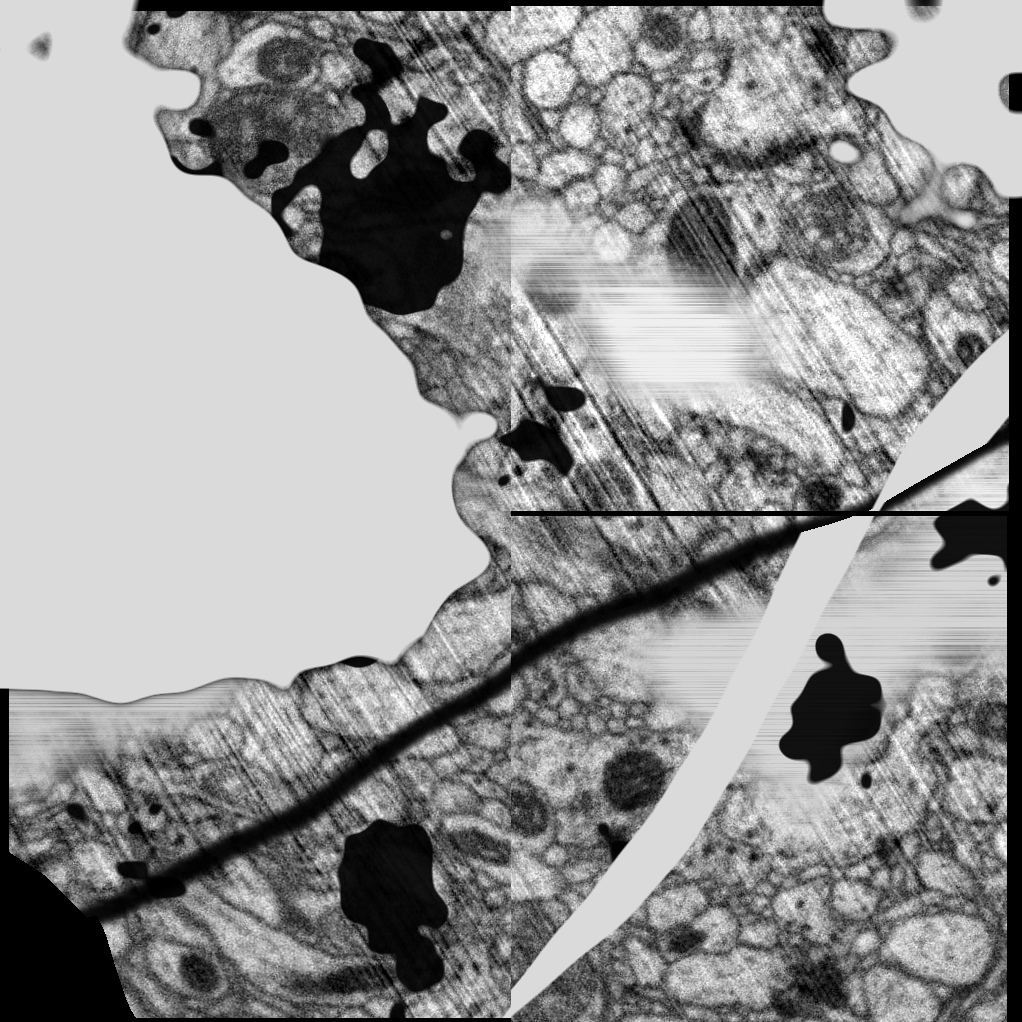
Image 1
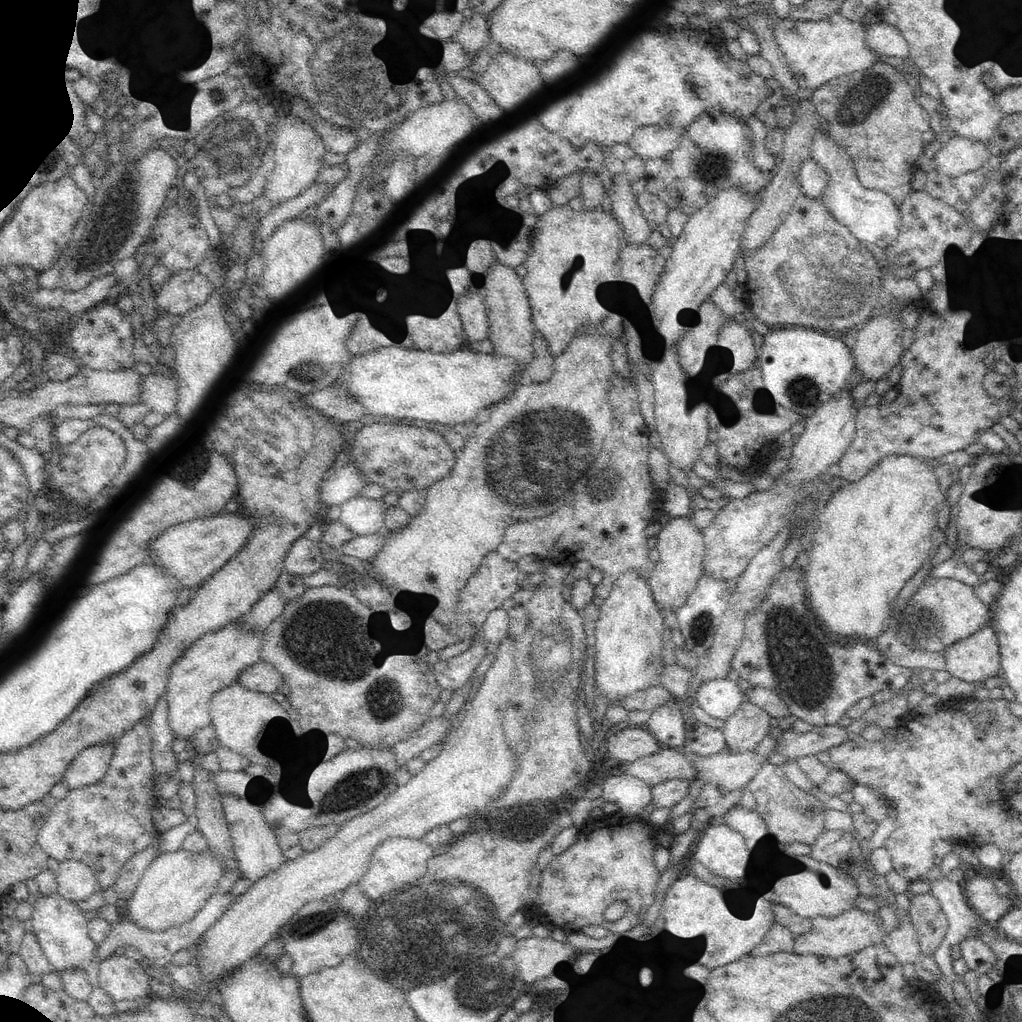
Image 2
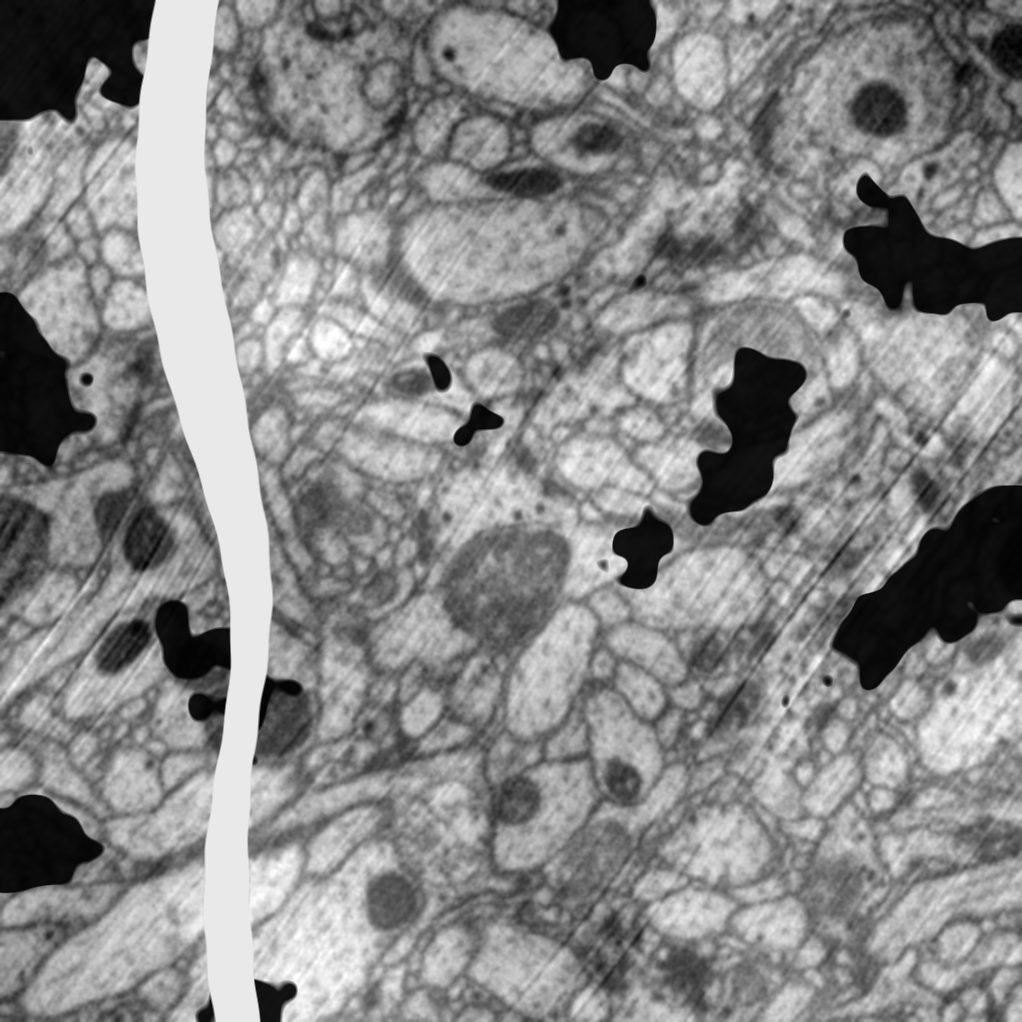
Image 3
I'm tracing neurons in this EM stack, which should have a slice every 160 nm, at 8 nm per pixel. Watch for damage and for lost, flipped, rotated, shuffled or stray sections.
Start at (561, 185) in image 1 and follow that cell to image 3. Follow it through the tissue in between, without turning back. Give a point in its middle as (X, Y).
(302, 271)

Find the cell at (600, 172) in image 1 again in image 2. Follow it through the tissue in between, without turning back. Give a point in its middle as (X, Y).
(746, 728)

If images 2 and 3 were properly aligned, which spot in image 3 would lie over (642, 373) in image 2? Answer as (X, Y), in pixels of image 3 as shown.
(603, 507)

